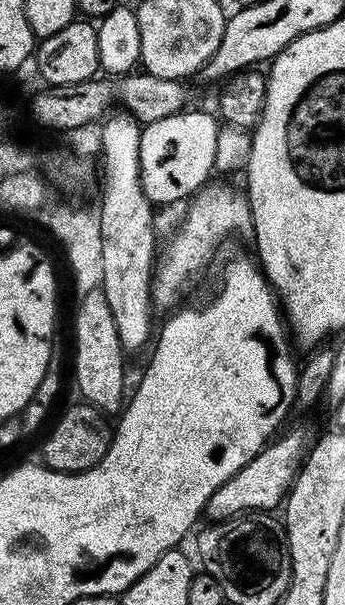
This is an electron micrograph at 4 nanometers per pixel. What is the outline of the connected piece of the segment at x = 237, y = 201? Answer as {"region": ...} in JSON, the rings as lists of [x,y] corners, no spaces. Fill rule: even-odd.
{"region":[[[212,185],[202,188],[193,197],[194,204],[189,208],[165,254],[163,251],[154,272],[152,285],[151,297],[157,307],[166,308],[179,298],[184,282],[213,258],[222,238],[230,232],[247,231],[251,227],[251,212],[247,199],[226,186]]]}

